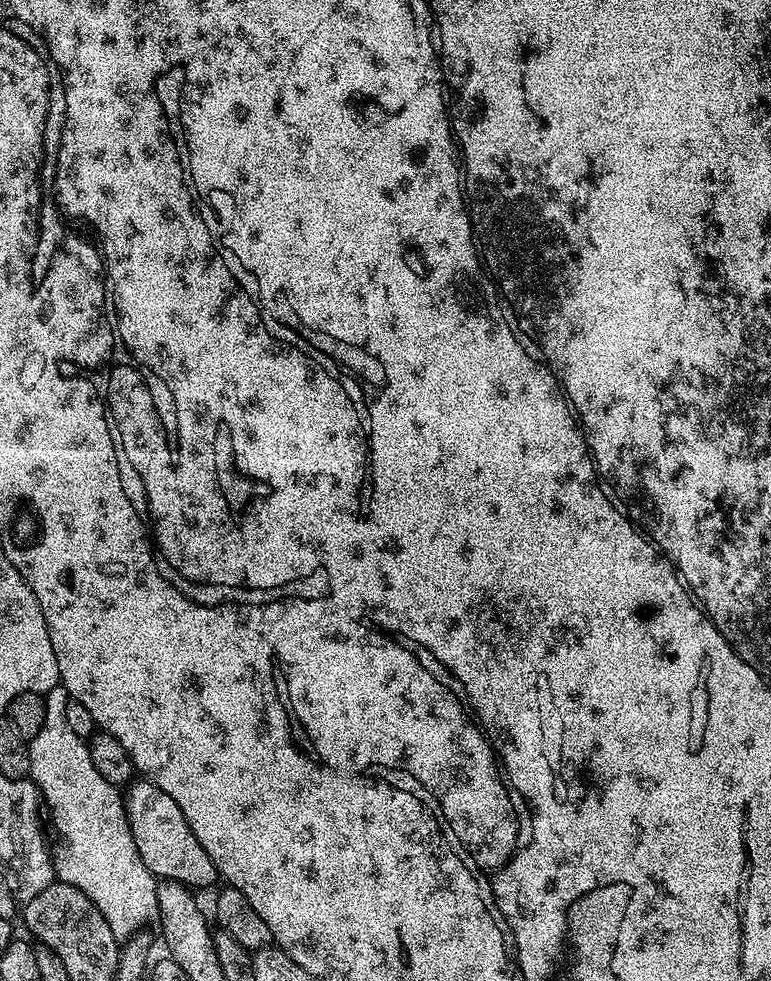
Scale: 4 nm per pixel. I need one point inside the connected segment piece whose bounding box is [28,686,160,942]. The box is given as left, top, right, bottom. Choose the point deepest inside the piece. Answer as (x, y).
(99, 857)

